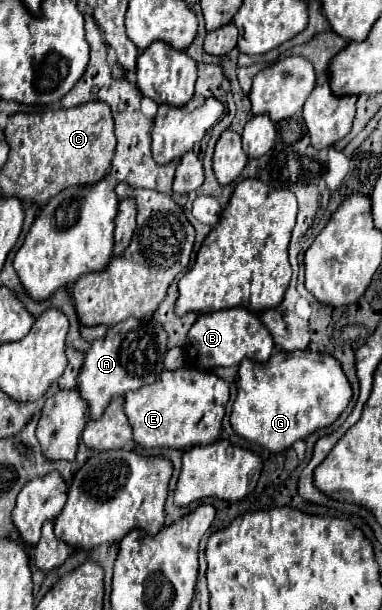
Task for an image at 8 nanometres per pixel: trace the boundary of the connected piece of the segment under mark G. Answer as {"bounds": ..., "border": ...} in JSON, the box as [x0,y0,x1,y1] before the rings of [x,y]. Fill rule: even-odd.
{"bounds":[233,350,351,452],"border":[[[311,350],[277,352],[267,362],[241,362],[237,398],[233,402],[233,430],[259,446],[281,452],[307,434],[331,426],[351,400],[351,386],[337,358]]]}

